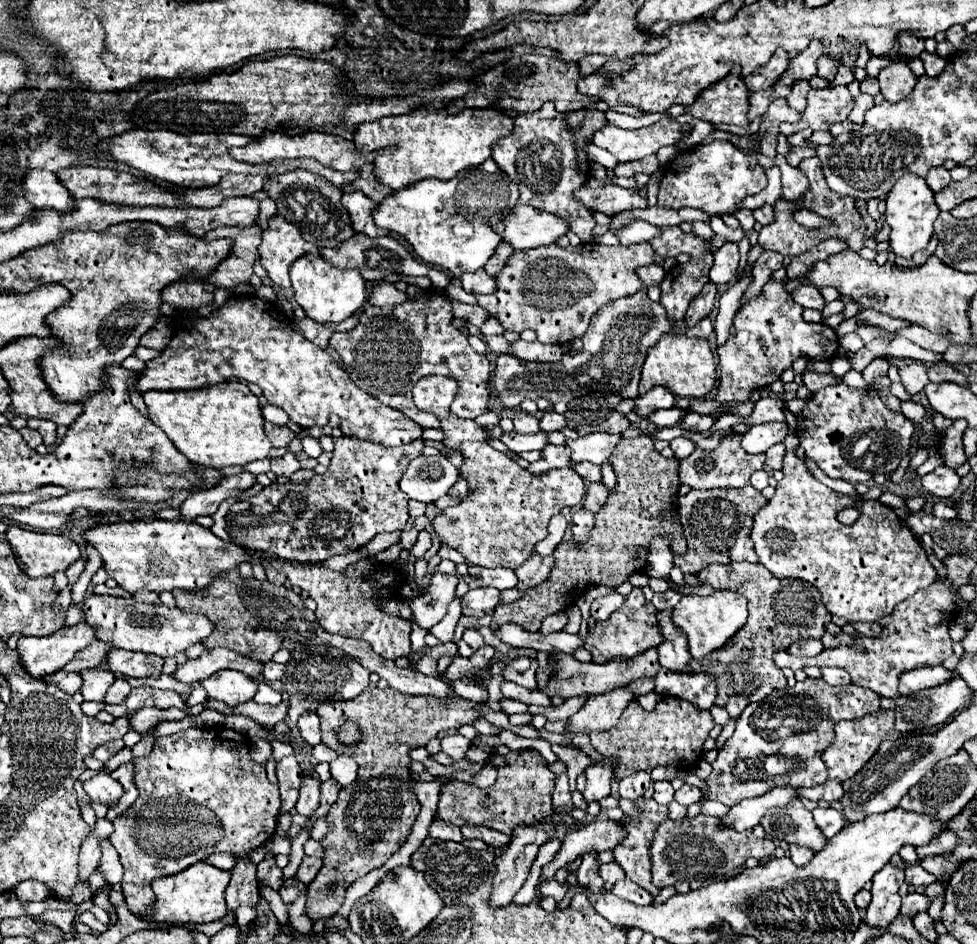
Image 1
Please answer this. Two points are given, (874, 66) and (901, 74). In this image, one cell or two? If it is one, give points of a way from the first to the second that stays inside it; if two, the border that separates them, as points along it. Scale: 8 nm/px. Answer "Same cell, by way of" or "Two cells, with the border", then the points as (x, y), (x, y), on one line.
Two cells, with the border (877, 78), (879, 72), (883, 68), (887, 68), (891, 62), (905, 60), (909, 64)

